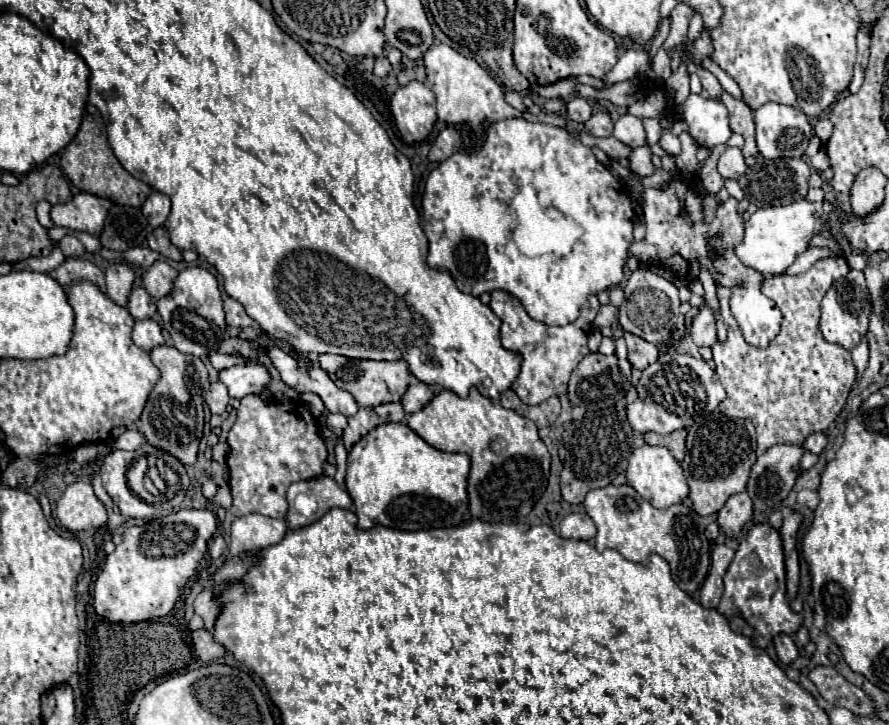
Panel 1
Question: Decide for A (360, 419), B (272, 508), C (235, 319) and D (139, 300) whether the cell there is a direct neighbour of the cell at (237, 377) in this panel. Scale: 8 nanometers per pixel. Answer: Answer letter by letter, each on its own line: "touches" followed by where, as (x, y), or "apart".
A: apart
B: touches (247, 395)
C: apart
D: apart

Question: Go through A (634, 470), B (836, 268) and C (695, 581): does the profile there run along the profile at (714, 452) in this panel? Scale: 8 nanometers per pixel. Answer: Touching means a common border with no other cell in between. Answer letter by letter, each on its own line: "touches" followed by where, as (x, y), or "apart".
A: touches (685, 479)
B: touches (745, 419)
C: touches (698, 513)

